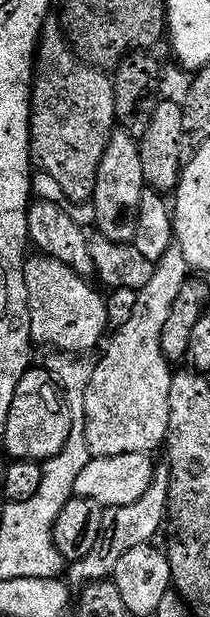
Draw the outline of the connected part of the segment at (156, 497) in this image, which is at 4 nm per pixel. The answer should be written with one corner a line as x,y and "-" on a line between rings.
158,466
154,470
152,486
148,488
148,494
144,494
144,498
140,498
140,502
132,502
132,506
116,506
103,511
100,538
96,538
96,546
92,546
88,558
73,561
69,565
68,576
70,572
71,580
69,583
85,586
95,584
98,580
111,579
120,558
124,558
124,554
128,554
128,550
136,550
136,546
151,543
155,539
153,536
161,530
162,524
164,528
168,520
169,507
170,470
169,467

